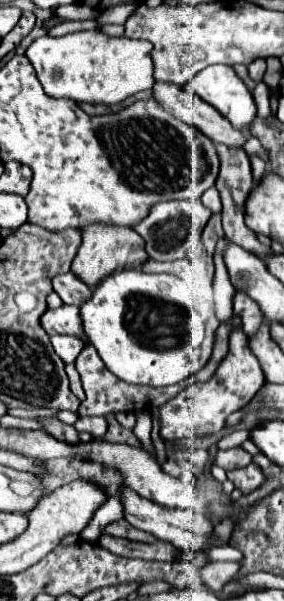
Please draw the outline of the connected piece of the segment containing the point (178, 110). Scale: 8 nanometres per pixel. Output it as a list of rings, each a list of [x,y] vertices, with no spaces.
[[[165,82],[153,86],[153,96],[173,116],[199,128],[215,144],[225,144],[229,148],[243,146],[243,134],[239,134],[239,130],[235,130],[231,122],[227,122],[227,118],[223,118],[211,104],[203,102],[199,96],[189,96],[183,88]]]

